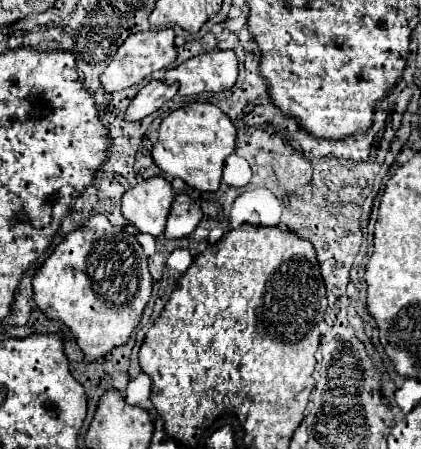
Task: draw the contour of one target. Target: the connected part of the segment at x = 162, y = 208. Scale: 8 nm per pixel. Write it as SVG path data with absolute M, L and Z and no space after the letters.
M150 177L128 189L122 197L124 217L142 233L160 237L174 201L174 189L164 177Z

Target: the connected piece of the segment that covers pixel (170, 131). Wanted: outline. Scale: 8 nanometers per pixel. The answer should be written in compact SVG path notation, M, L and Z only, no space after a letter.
M190 103L164 117L158 129L158 139L152 147L152 159L164 173L180 177L190 187L216 191L222 181L224 159L234 151L234 139L236 127L226 113L212 103Z

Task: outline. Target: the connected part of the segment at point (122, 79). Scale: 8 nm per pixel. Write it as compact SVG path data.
M160 29L160 31L142 31L130 35L106 67L106 71L100 75L102 87L108 93L122 91L126 87L132 87L140 83L144 77L148 77L152 71L168 69L176 61L176 45L174 45L174 29Z

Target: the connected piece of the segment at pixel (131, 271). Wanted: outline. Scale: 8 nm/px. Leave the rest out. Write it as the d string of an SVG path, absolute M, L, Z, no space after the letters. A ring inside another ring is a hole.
M92 215L80 229L68 233L64 241L54 249L54 253L44 261L32 279L34 301L44 311L48 319L60 319L72 331L84 359L96 361L104 357L110 349L124 345L138 325L144 305L152 293L152 277L148 271L146 255L138 239L122 227L114 227L106 215Z

